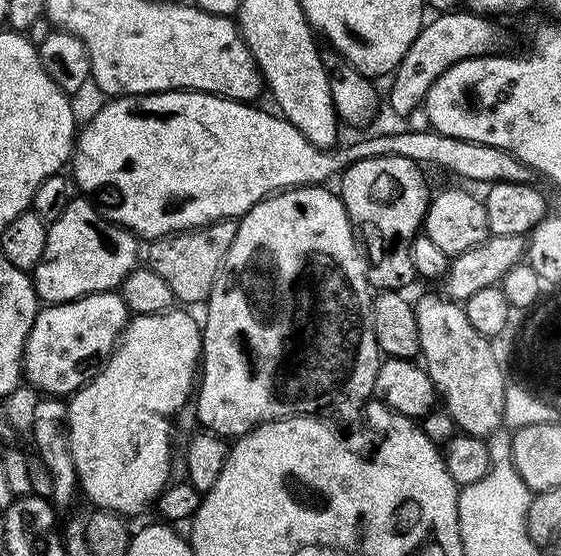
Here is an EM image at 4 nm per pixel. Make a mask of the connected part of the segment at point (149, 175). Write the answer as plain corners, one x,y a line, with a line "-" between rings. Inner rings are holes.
189,90
109,98
93,113
92,120
79,128
70,160
71,178
74,183
76,178
77,185
84,190
81,192
94,196
95,202
102,208
102,214
111,223
125,227
144,241
160,239
175,231
188,231
192,227
204,227
207,223
217,223
219,219
236,219
246,214
255,203
261,203
281,189
327,184
332,174
333,178
349,163
374,156
402,156
421,165
438,163
460,177
485,183
533,184
536,179
533,168
518,161
509,151
466,142
431,129
424,132
402,129
398,133
366,137
354,142
348,155
344,151
335,155
335,150
320,150
312,145
280,113
271,115
256,107
251,102

